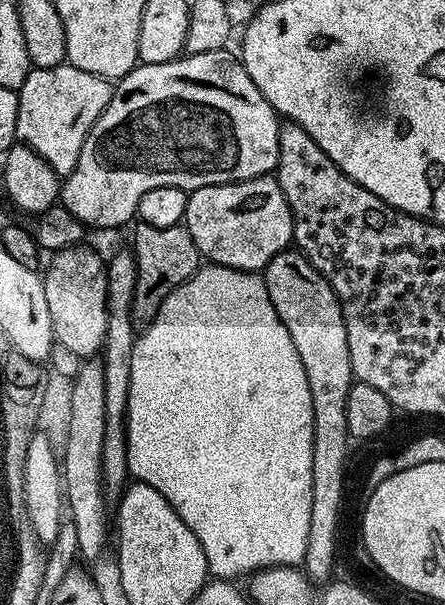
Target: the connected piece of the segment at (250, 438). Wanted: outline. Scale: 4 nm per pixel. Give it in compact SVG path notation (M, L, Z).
M201 265L197 271L183 285L179 285L167 297L167 301L163 301L163 305L159 309L159 313L155 317L155 321L151 321L149 327L144 328L137 336L137 344L135 345L135 353L131 353L131 389L127 397L127 413L125 414L125 432L127 433L127 465L129 466L129 474L136 482L151 485L151 489L155 489L159 493L163 493L163 497L171 505L171 509L175 509L175 513L183 521L183 525L187 525L187 529L191 529L191 533L195 533L195 537L199 541L199 545L203 549L203 553L207 557L207 565L210 572L218 580L237 581L242 577L248 577L254 571L262 567L291 567L300 564L305 558L305 550L307 549L307 529L311 521L311 477L313 476L313 402L311 401L311 389L307 385L307 373L303 373L303 361L299 361L299 353L295 353L295 345L291 341L291 333L287 333L287 325L283 325L283 321L279 321L279 313L275 313L275 305L271 305L271 301L267 297L267 289L265 288L264 278L260 274L252 271L240 271L239 269L231 269L230 267L219 267L216 265Z

